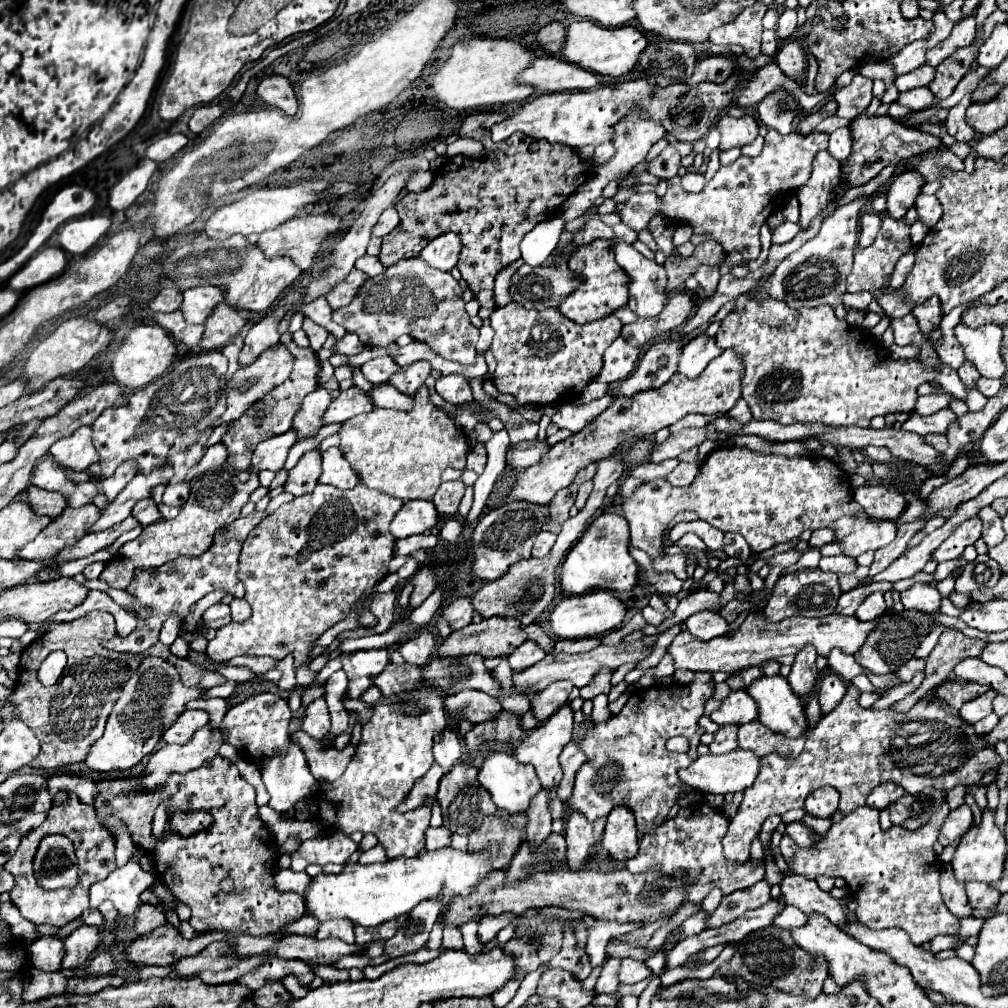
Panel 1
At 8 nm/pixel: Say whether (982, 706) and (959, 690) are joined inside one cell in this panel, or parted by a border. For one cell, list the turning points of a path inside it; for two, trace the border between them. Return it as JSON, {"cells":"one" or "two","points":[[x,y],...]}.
{"cells":"two","points":[[958,713],[964,704],[985,694],[990,688]]}

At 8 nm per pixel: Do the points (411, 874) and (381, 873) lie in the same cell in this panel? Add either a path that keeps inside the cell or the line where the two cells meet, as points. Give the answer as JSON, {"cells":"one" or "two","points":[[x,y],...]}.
{"cells":"one","points":[[397,876]]}

